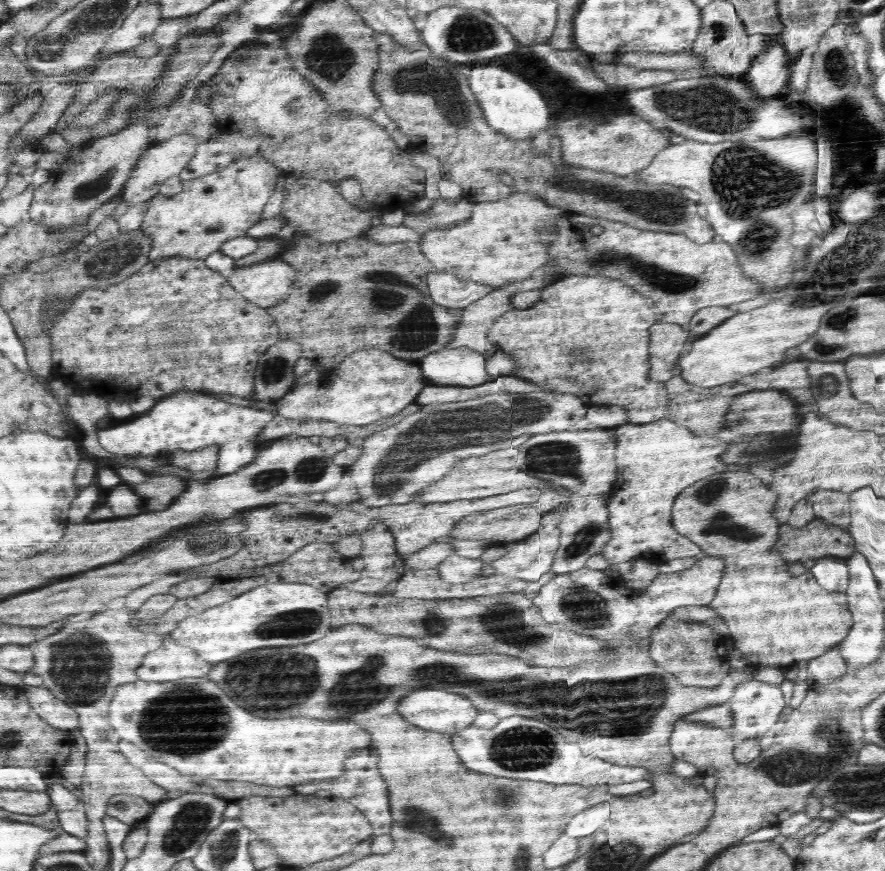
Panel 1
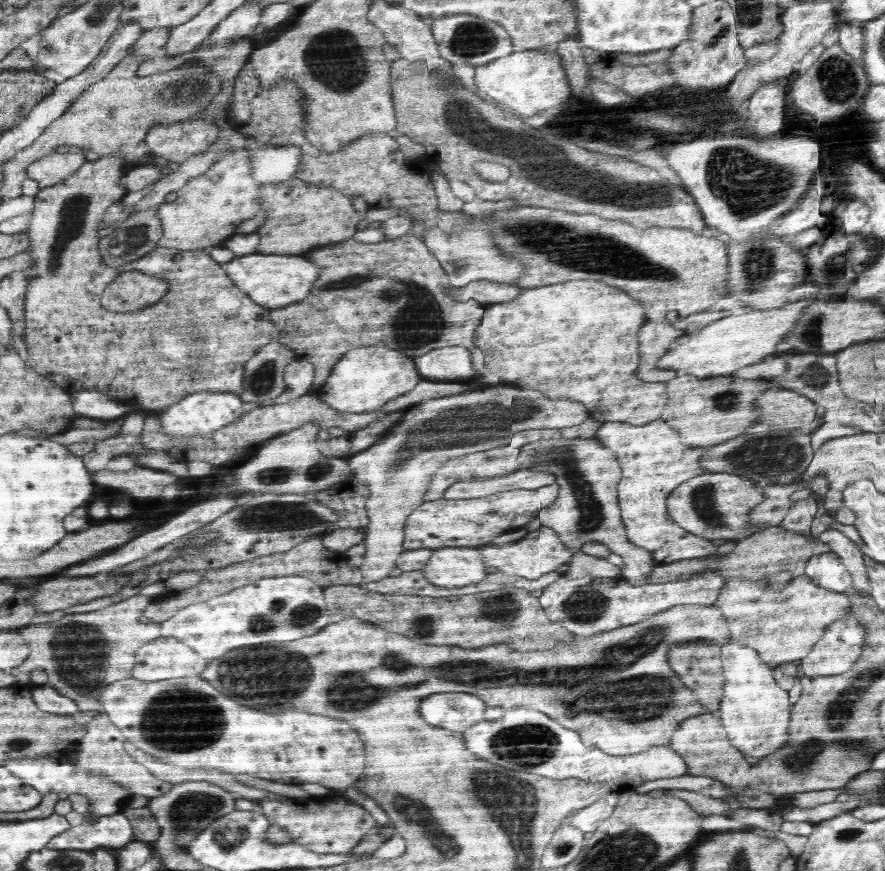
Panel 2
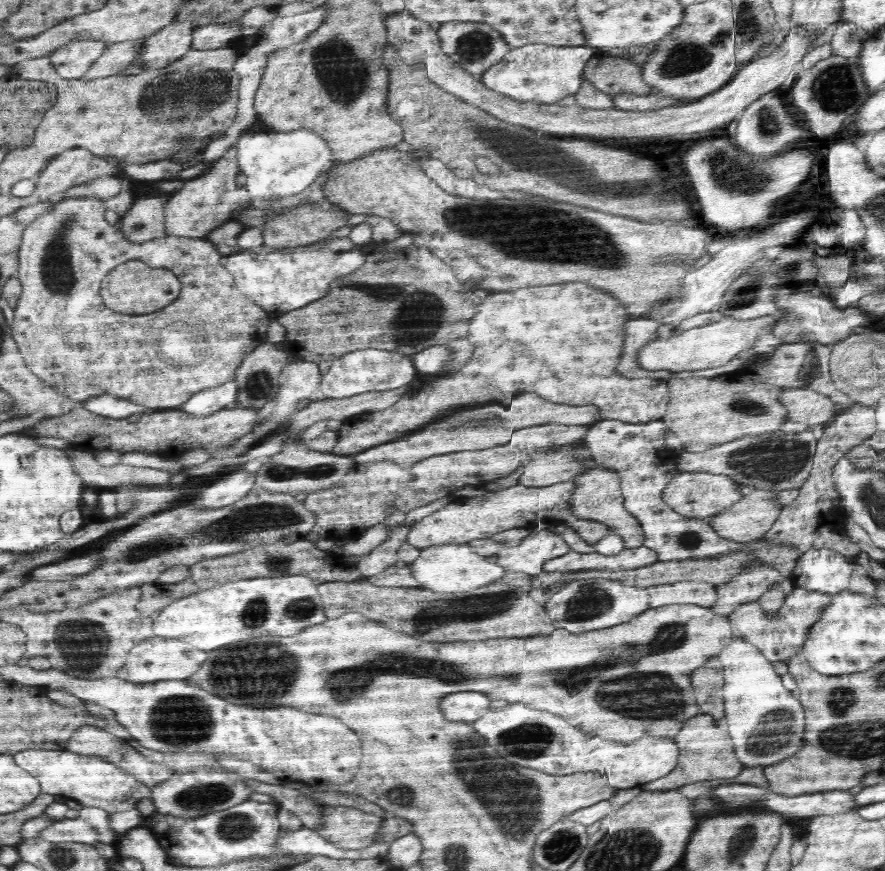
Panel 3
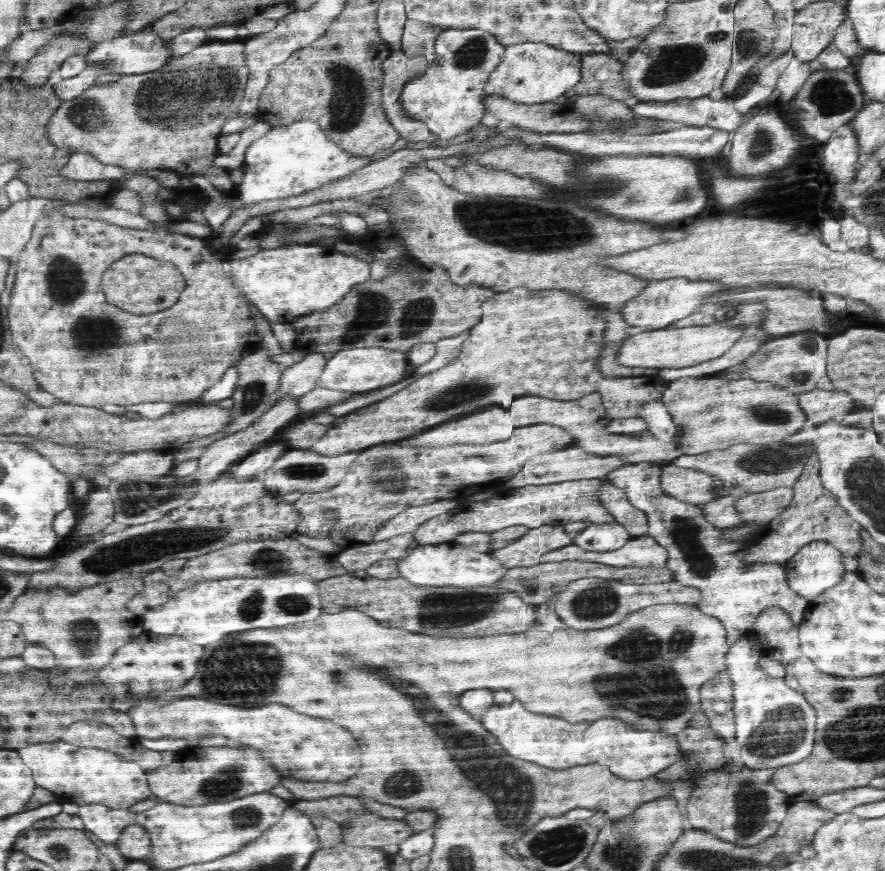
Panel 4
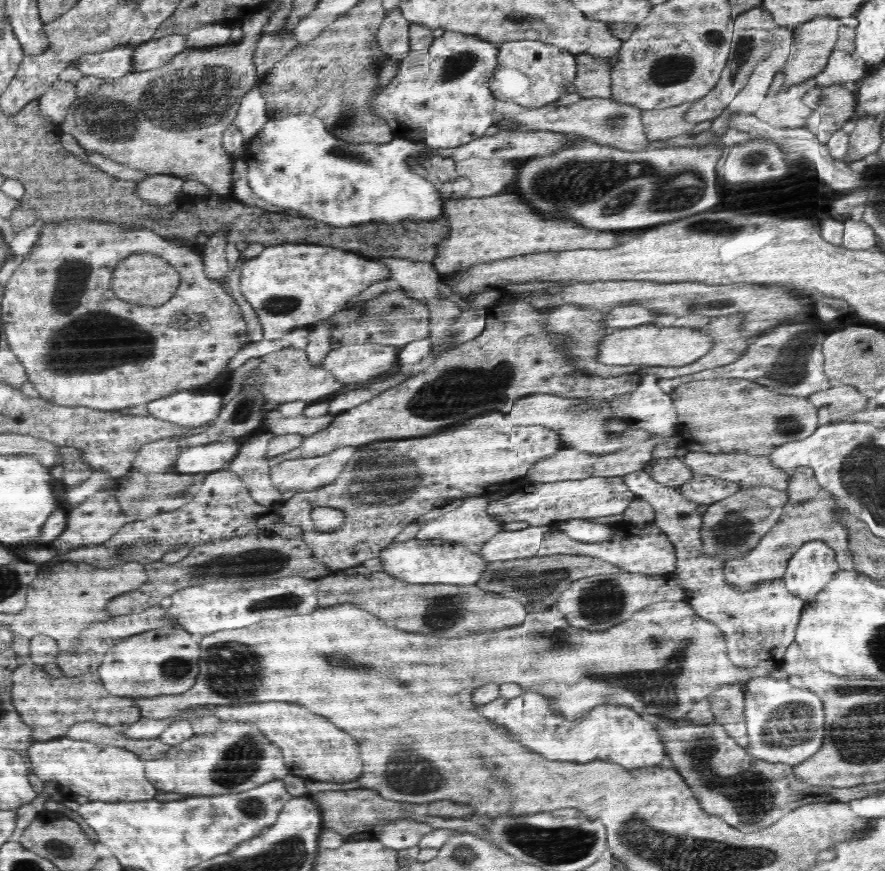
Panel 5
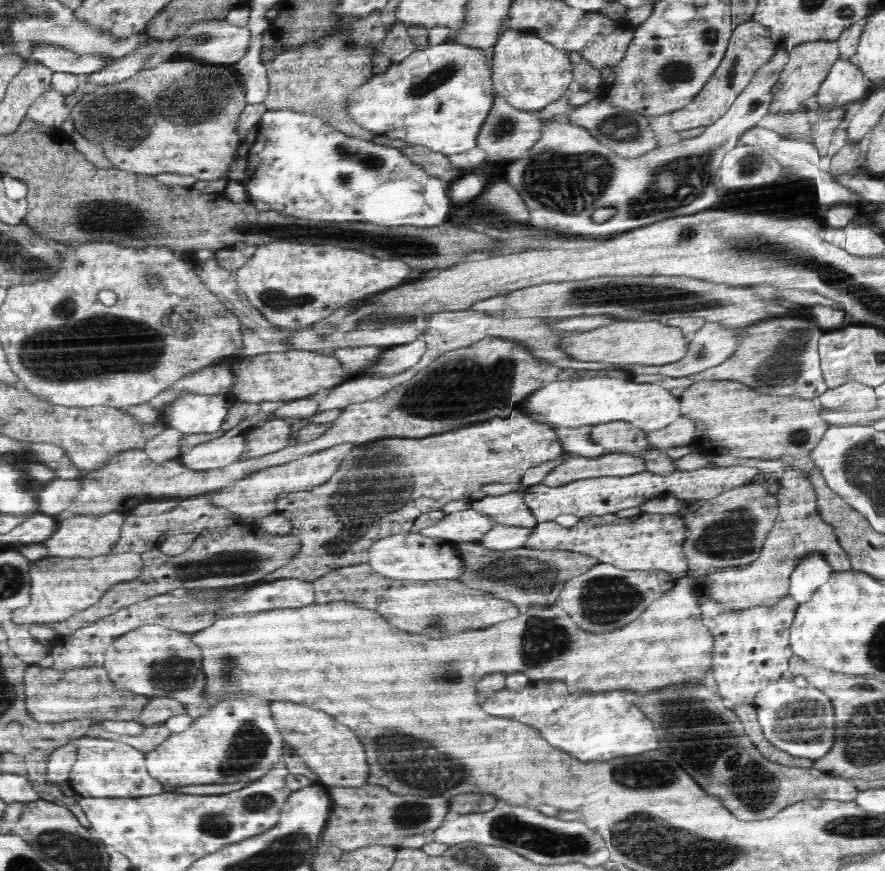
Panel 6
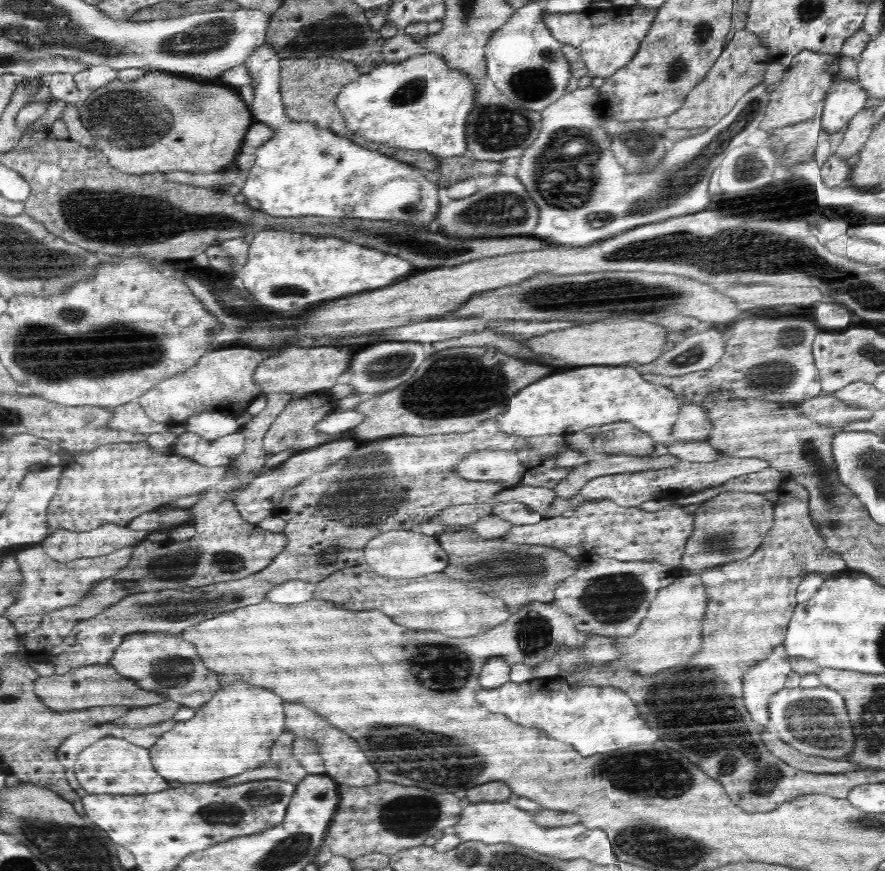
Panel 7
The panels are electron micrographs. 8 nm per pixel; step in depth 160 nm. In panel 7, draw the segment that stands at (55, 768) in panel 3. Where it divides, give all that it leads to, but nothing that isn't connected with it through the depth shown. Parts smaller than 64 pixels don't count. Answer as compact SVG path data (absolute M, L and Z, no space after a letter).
M115 733L102 738L78 754L72 770L80 787L90 795L146 795L166 790L171 783L152 768L148 750L114 736Z

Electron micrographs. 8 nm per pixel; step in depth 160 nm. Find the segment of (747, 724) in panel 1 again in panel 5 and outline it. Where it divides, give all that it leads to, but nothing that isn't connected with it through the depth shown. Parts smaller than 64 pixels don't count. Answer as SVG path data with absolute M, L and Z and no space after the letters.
M756 677L746 682L744 690L744 718L746 728L748 728L748 746L745 748L750 756L760 759L766 764L781 763L788 765L798 765L804 760L812 757L813 754L821 749L822 736L825 734L825 712L823 702L810 690L800 690L800 688L792 687L786 678Z

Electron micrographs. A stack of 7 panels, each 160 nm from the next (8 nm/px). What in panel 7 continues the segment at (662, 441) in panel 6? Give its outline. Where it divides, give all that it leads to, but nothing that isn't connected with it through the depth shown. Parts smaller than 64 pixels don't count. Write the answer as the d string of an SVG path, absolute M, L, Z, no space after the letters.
M684 404L679 412L678 422L672 427L672 436L676 441L710 440L711 422L705 408L696 404Z

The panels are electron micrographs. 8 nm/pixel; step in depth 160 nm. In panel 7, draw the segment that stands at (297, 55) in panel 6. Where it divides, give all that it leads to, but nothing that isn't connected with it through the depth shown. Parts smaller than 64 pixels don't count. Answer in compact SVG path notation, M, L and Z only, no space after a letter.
M330 55L317 59L283 58L281 59L280 76L282 80L280 80L279 91L288 119L314 123L344 138L352 138L352 132L348 132L348 125L336 106L335 100L346 85L361 76L356 64L336 59Z

